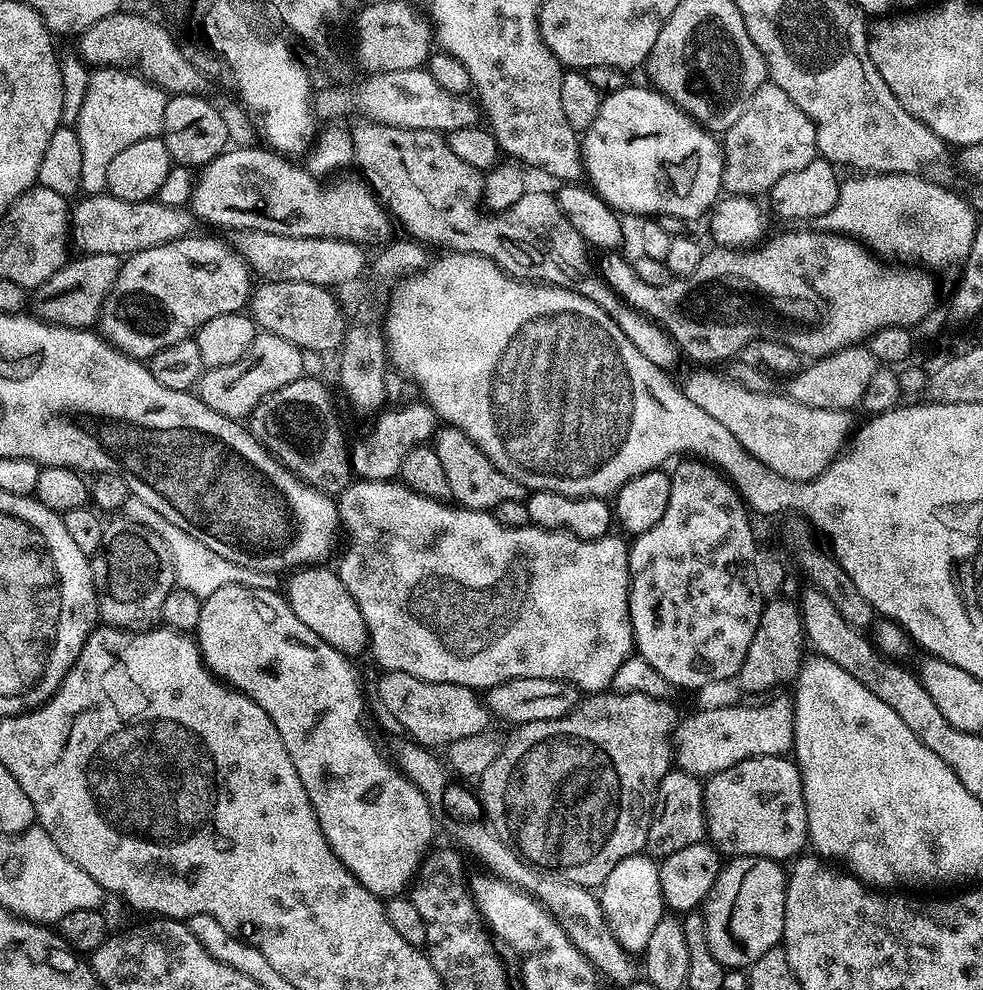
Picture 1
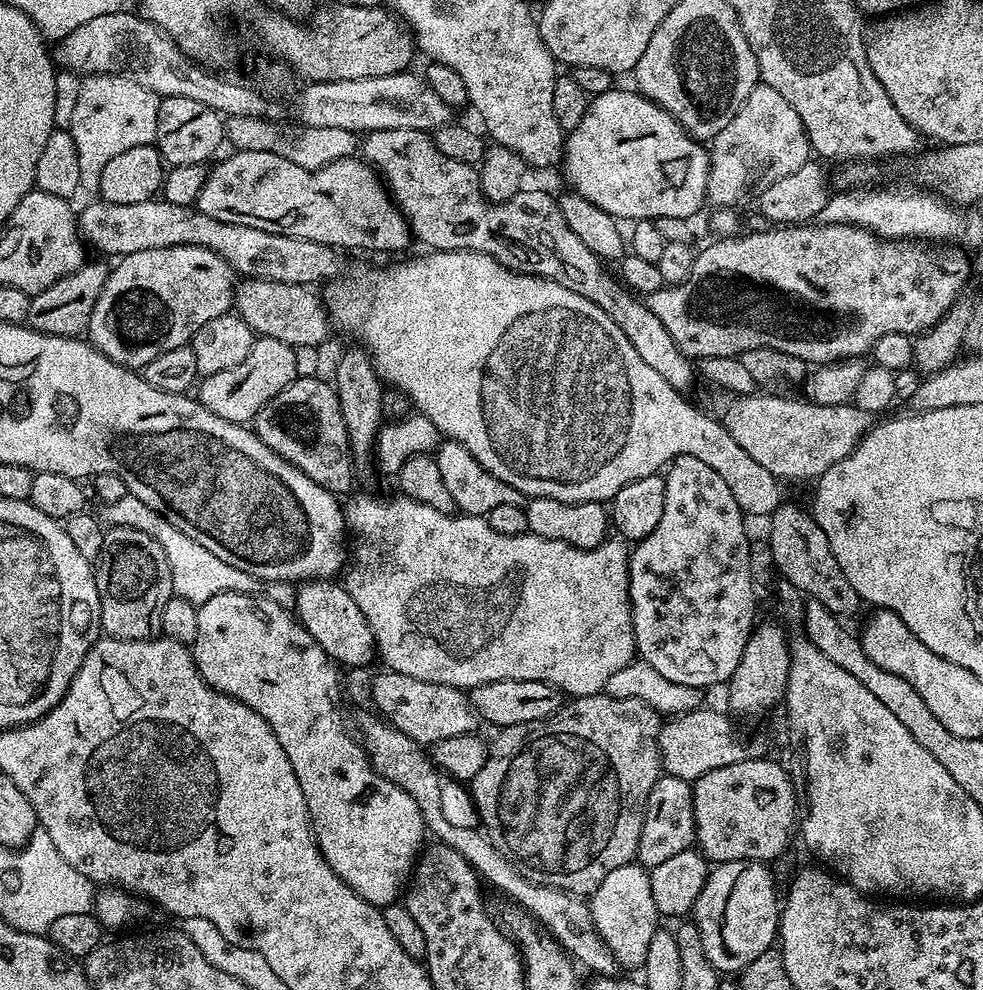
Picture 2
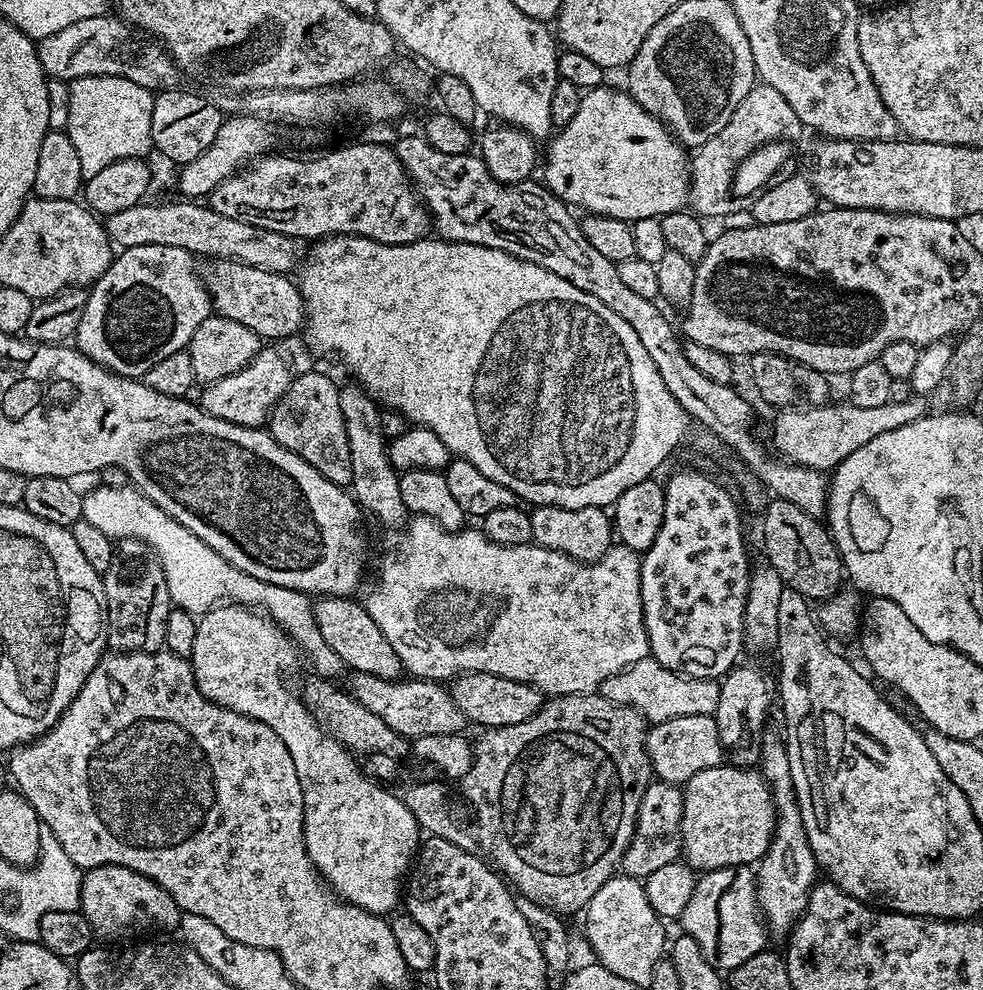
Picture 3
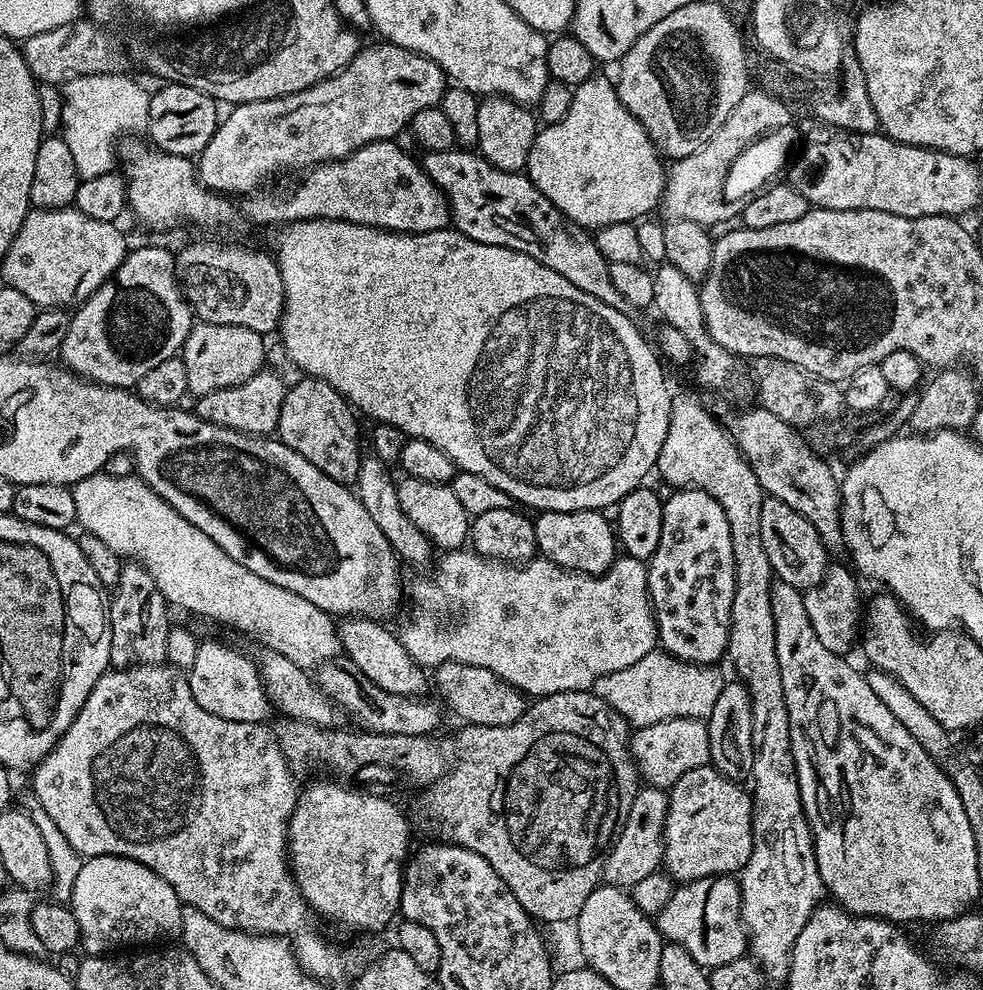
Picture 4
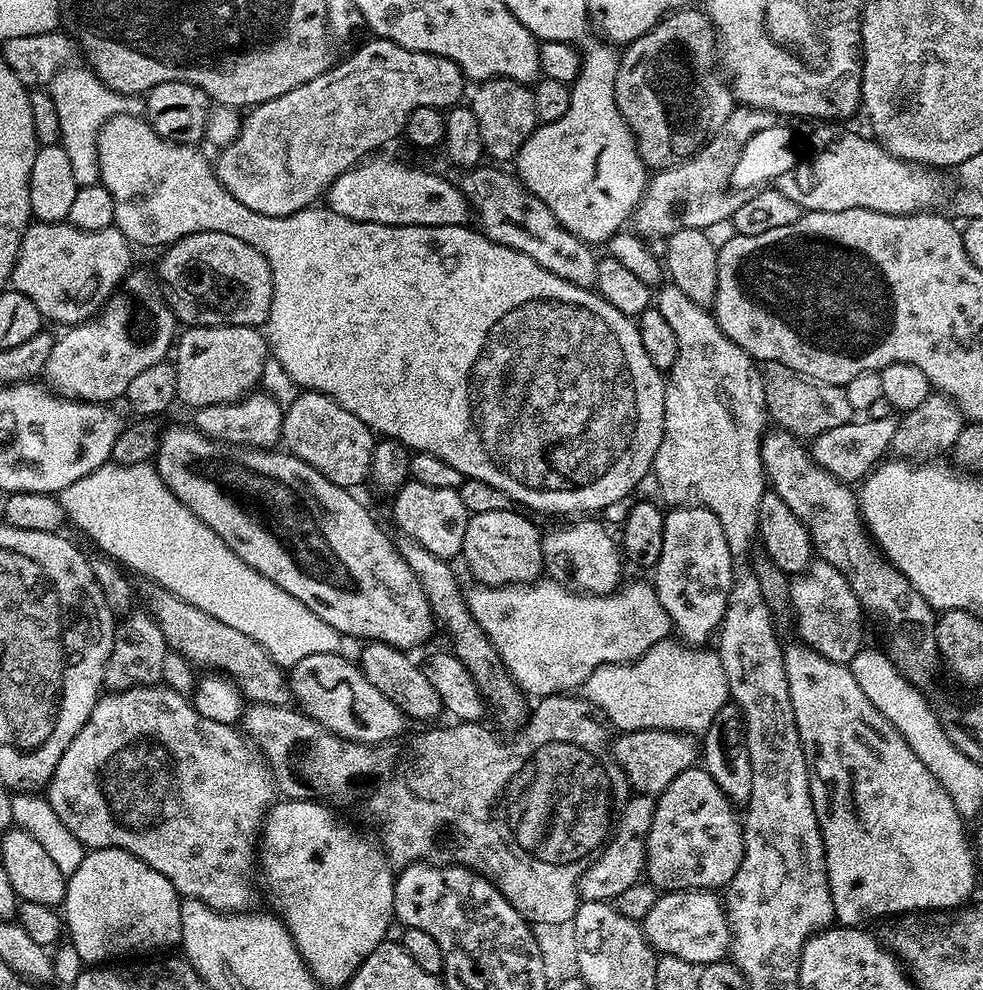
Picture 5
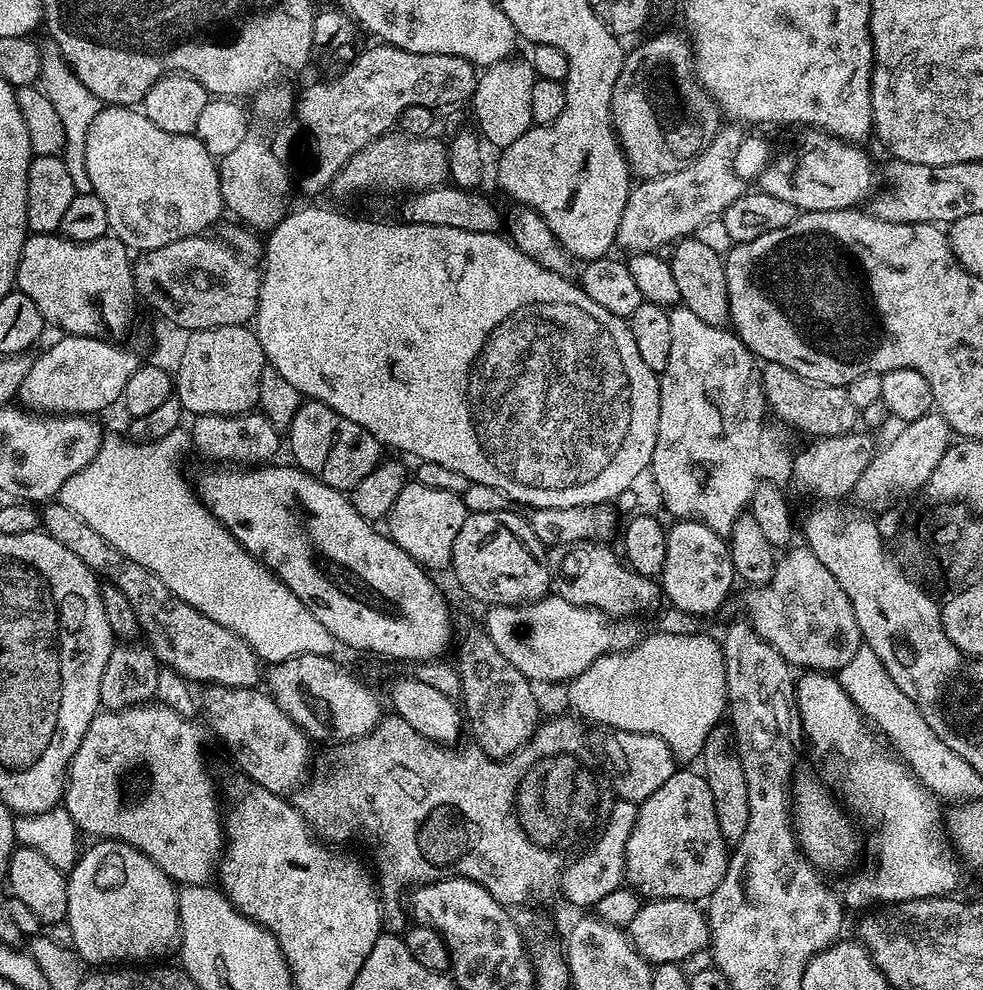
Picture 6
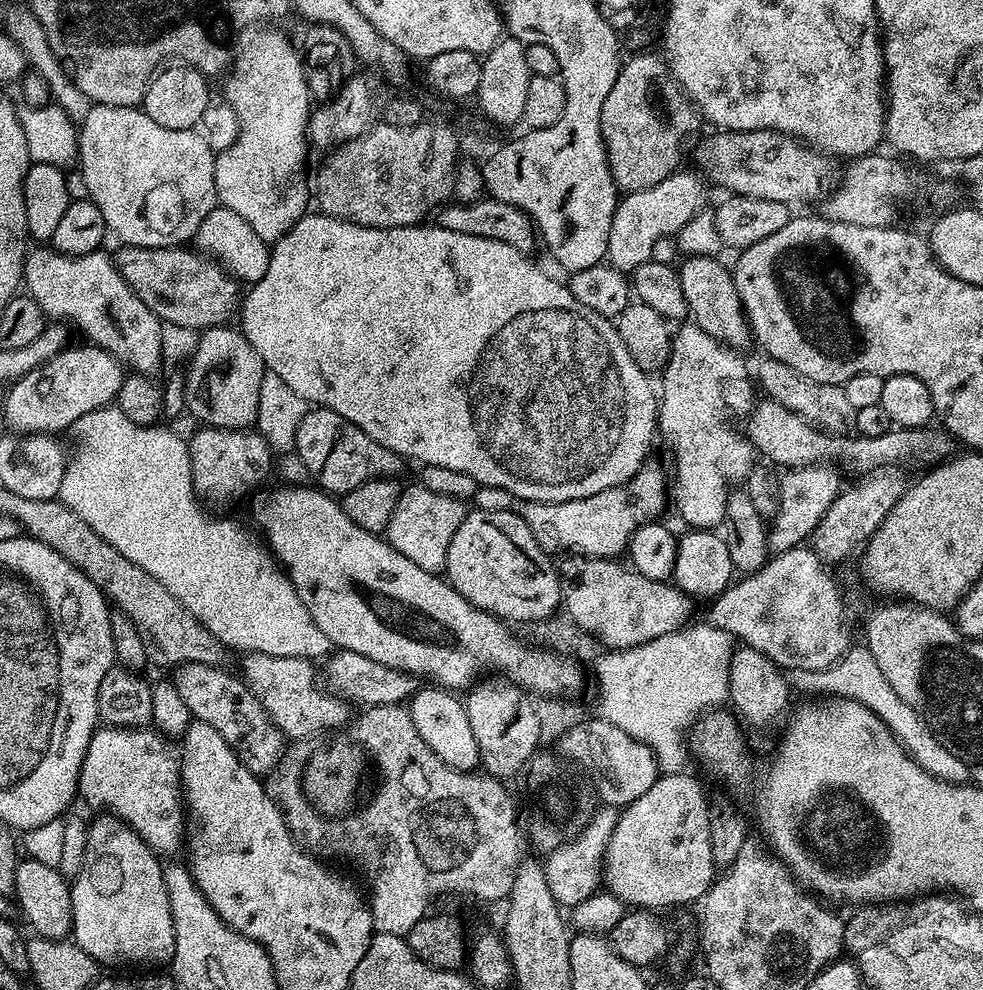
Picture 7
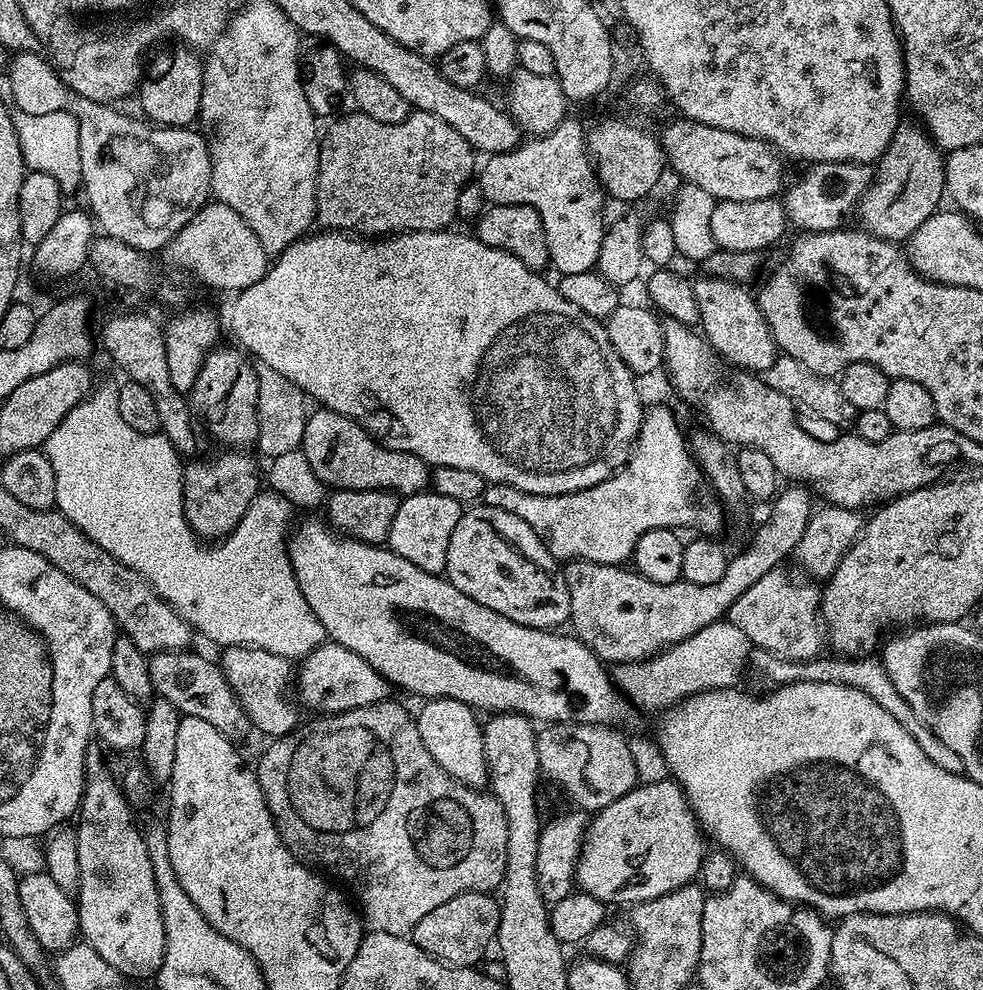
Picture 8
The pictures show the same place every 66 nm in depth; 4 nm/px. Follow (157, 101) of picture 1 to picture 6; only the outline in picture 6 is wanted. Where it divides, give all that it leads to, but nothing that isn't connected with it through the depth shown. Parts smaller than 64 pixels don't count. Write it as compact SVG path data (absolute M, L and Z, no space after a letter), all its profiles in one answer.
M41 43L39 50L40 79L38 87L46 94L47 100L54 106L58 118L62 121L62 130L66 134L62 153L66 162L66 170L70 173L76 193L90 193L92 192L90 176L86 174L86 130L90 130L90 122L94 122L94 118L100 112L102 107L100 99L94 94L90 94L90 90L86 90L86 86L82 86L82 82L78 82L74 70L62 58L62 54L56 49L55 44Z

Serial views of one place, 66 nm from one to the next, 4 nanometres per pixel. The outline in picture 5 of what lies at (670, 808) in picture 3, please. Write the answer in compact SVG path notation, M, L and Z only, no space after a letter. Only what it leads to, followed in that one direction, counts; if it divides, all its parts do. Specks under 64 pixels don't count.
M643 794L629 795L624 807L620 809L620 819L615 821L614 835L600 849L598 855L580 876L578 885L581 901L603 900L615 902L622 890L641 883L646 872L646 845L648 831L656 813L653 797Z

